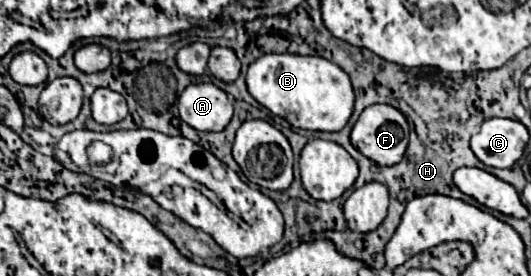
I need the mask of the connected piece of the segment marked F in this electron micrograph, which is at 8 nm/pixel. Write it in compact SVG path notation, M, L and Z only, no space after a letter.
M378 103L370 105L362 111L358 121L352 127L352 145L364 153L368 159L372 159L378 165L396 165L402 161L406 147L408 147L408 121L406 117L392 105Z

